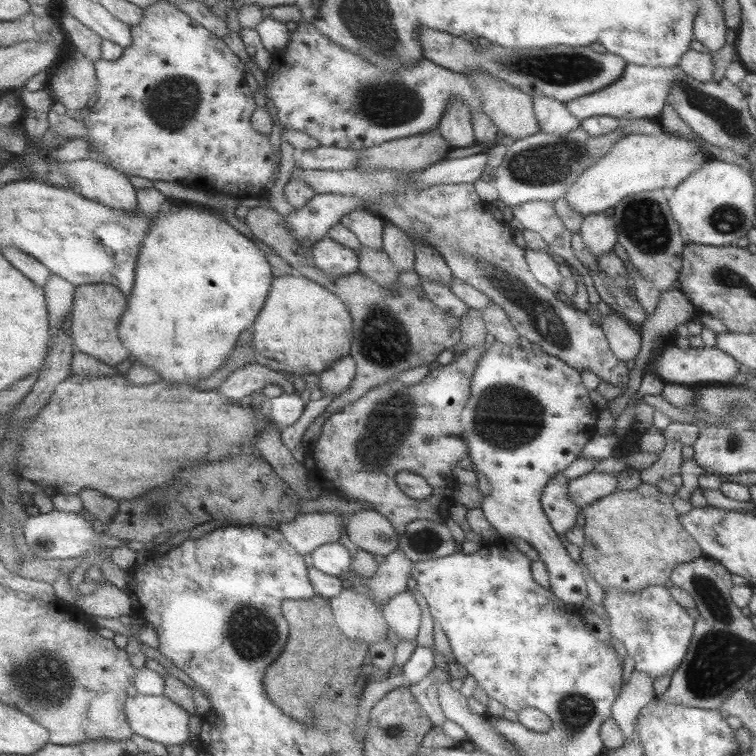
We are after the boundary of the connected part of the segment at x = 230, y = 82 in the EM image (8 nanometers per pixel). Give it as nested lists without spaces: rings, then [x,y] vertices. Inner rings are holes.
[[[169,1],[145,7],[142,21],[132,26],[132,35],[131,46],[119,60],[103,58],[93,62],[100,88],[90,116],[82,118],[95,149],[89,157],[117,168],[126,176],[183,182],[215,201],[219,201],[217,194],[241,199],[263,196],[265,186],[278,174],[277,154],[271,136],[257,132],[253,126],[252,116],[258,106],[246,77],[245,62],[241,62],[223,38]]]

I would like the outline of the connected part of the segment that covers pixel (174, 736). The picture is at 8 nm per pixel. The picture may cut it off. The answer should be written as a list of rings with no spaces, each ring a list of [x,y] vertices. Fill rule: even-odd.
[[[127,696],[127,718],[133,732],[163,745],[184,745],[193,739],[189,732],[191,714],[167,696]]]

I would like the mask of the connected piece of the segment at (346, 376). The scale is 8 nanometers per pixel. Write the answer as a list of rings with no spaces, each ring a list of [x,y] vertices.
[[[352,356],[343,358],[333,366],[333,372],[322,371],[319,373],[319,389],[322,394],[335,394],[339,396],[349,390],[357,374],[357,363]]]

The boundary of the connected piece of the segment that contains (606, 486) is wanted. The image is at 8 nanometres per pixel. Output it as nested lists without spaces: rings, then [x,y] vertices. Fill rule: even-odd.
[[[590,471],[568,480],[570,497],[577,506],[583,508],[586,504],[598,498],[617,495],[617,474]]]

